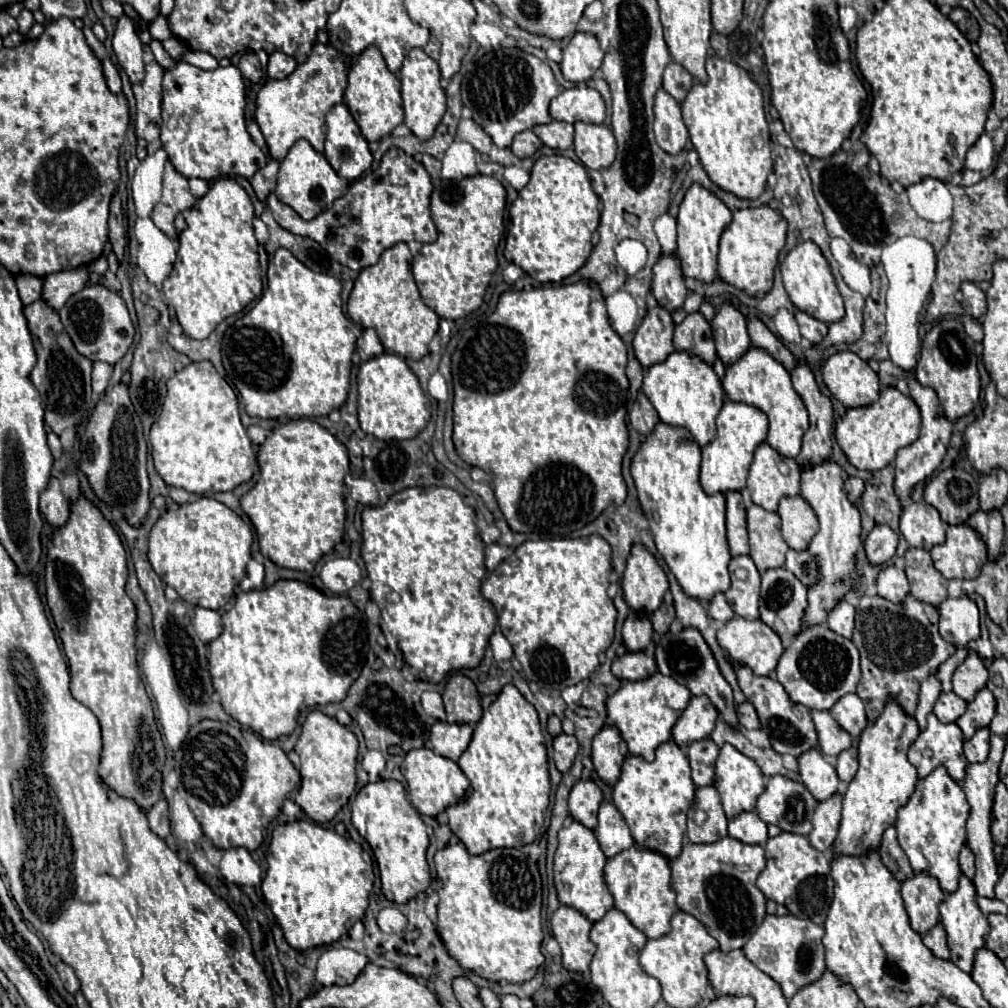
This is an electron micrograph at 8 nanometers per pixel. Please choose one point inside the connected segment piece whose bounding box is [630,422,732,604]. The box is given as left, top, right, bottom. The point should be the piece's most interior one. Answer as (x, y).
(688, 527)

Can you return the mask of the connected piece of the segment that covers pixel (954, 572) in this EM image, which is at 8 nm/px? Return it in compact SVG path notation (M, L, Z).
M966 524L948 526L946 542L940 546L934 546L930 554L932 554L934 566L942 572L946 580L964 578L964 560L968 556L972 556L978 562L978 566L986 564L986 544Z

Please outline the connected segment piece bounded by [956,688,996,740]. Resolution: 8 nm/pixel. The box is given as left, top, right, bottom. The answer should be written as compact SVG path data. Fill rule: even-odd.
M982 688L974 702L968 704L966 714L958 718L958 726L964 732L964 740L970 740L978 728L988 728L996 710L996 698L988 688Z

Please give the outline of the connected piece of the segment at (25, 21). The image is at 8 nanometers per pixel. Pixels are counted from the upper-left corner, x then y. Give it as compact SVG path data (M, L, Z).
M24 8L24 10L20 12L20 16L18 16L18 26L20 26L20 28L18 28L18 32L26 36L26 32L28 32L30 28L32 28L32 24L34 24L34 18L32 18L32 12Z

